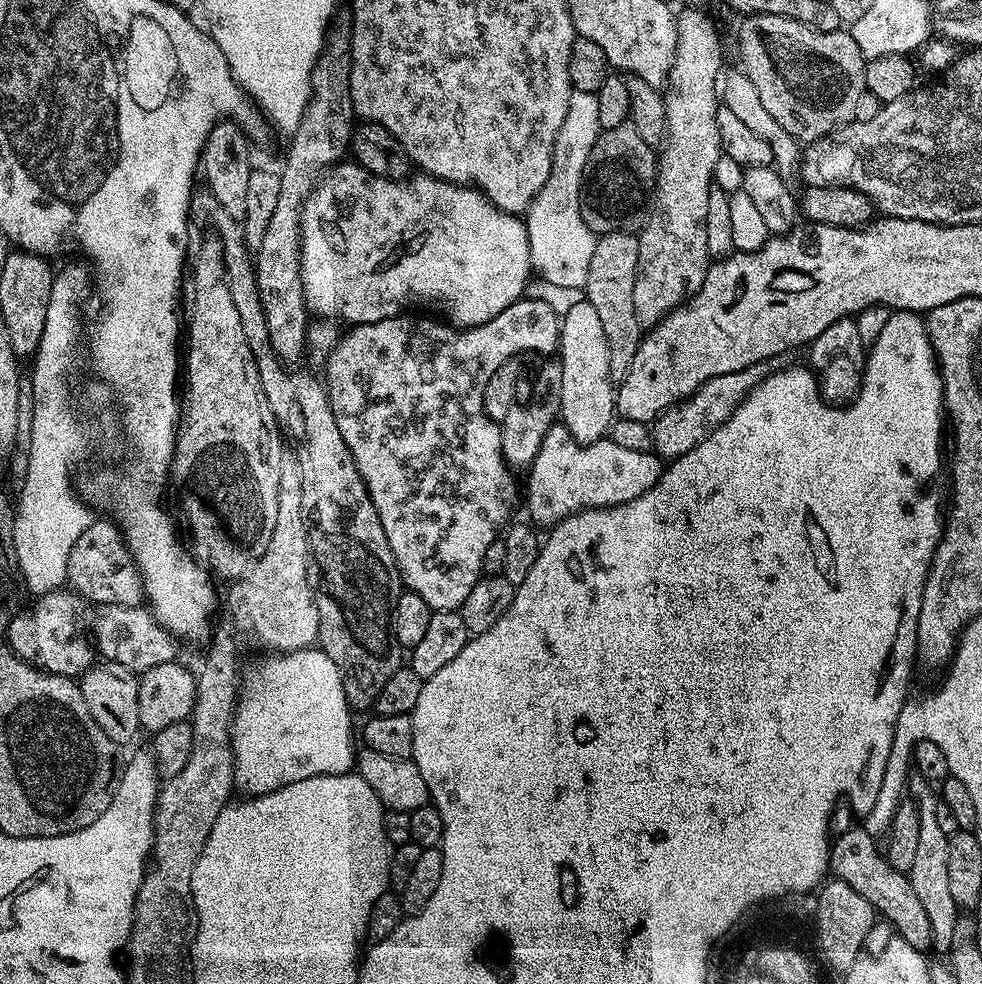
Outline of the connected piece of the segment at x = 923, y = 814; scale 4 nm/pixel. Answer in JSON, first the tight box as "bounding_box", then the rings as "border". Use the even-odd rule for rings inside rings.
{"bounding_box":[907,774,958,946],"border":[[[912,774],[909,775],[907,795],[916,801],[919,808],[918,814],[918,851],[914,857],[914,866],[910,866],[907,872],[908,881],[914,886],[914,894],[918,894],[926,914],[930,917],[930,930],[933,941],[944,943],[944,946],[951,945],[954,934],[954,922],[958,915],[956,899],[950,894],[950,870],[948,861],[950,850],[948,849],[948,838],[938,830],[938,818],[936,817],[936,806],[938,803],[937,793],[933,785],[928,783],[926,778]]]}

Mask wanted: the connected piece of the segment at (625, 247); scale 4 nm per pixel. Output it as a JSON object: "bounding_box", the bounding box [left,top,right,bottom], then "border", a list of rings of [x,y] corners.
{"bounding_box":[586,232,642,382],"border":[[[611,232],[599,237],[594,246],[594,254],[590,258],[590,274],[586,285],[586,299],[598,310],[598,319],[602,322],[602,330],[606,330],[606,342],[610,350],[610,366],[606,370],[613,381],[619,382],[630,370],[630,362],[634,362],[634,354],[642,339],[642,326],[634,312],[634,278],[640,253],[639,239],[630,232]]]}

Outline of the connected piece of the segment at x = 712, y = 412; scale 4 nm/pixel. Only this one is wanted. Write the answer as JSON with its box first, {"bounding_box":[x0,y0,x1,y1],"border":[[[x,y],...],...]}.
{"bounding_box":[651,363,769,458],"border":[[[767,363],[755,364],[734,374],[718,374],[707,380],[697,392],[691,392],[685,400],[679,400],[665,408],[655,420],[651,421],[652,447],[661,458],[675,458],[694,450],[718,426],[722,426],[734,414],[734,410],[748,397],[748,393],[769,375]]]}

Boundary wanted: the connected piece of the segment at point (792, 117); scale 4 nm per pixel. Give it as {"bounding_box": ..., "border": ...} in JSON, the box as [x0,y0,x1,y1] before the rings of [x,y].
{"bounding_box":[738,13,867,144],"border":[[[755,13],[745,17],[738,32],[738,48],[742,70],[757,87],[758,98],[775,122],[798,142],[809,144],[828,135],[833,129],[855,119],[855,107],[866,91],[867,61],[851,31],[819,29],[815,25],[796,21],[796,32],[788,32],[788,16]]]}

